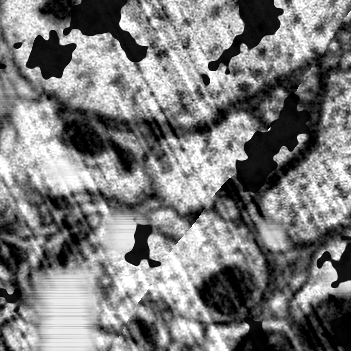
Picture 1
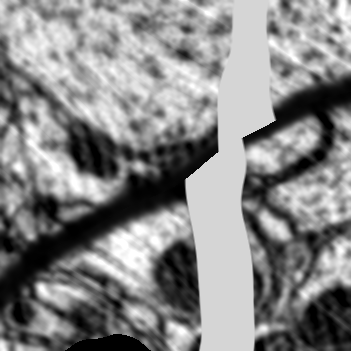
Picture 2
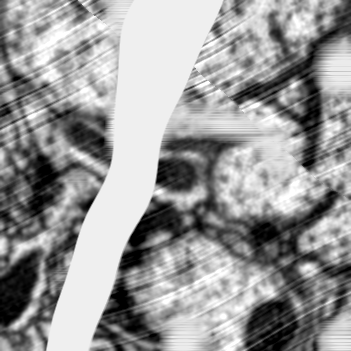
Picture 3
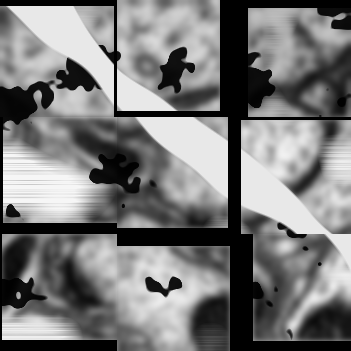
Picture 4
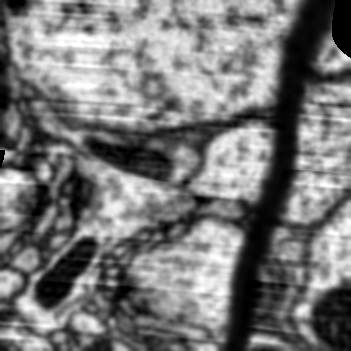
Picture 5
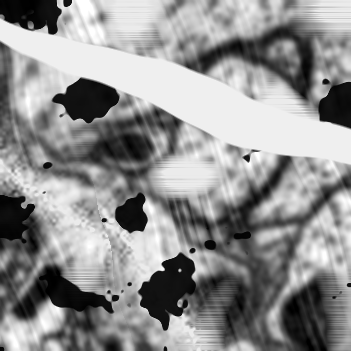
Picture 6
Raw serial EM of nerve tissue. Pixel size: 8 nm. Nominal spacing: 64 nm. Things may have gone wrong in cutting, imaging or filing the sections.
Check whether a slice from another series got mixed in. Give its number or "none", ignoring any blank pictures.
none

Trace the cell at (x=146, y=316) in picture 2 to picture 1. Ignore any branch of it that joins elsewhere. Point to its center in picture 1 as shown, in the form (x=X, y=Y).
(x=189, y=334)

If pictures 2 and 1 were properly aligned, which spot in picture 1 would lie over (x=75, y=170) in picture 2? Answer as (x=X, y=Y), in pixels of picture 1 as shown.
(x=69, y=158)

